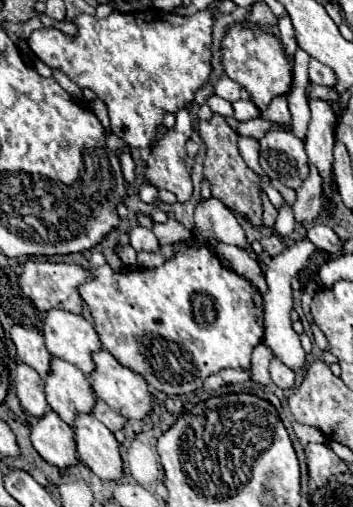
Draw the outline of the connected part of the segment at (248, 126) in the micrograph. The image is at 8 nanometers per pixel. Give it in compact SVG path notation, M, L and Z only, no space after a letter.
M260 117L256 119L250 119L250 121L244 121L244 123L238 123L236 127L236 133L238 135L244 135L244 137L252 137L252 139L260 139L268 129L288 129L288 127L280 127L280 125L274 125L270 121L264 121Z

